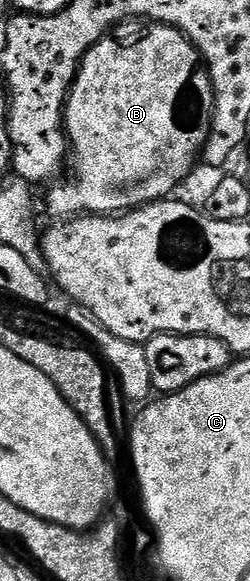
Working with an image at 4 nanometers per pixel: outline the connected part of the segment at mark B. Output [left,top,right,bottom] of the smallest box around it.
[48,22,213,218]

